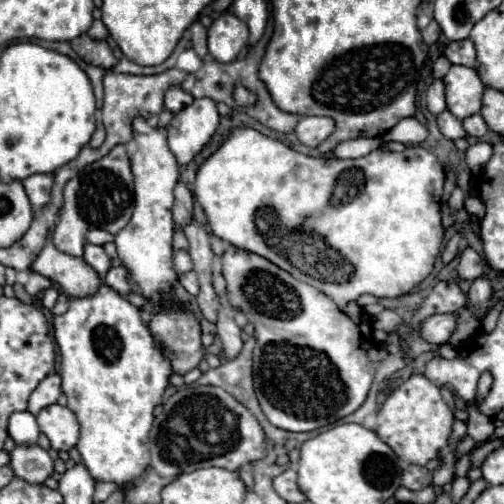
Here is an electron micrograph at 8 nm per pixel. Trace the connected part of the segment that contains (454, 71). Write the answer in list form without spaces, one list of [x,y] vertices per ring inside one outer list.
[[[452,66],[444,76],[444,86],[446,86],[446,106],[458,120],[464,120],[480,112],[486,88],[474,68]]]

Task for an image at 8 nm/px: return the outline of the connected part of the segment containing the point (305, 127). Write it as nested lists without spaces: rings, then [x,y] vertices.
[[[304,116],[296,126],[296,136],[306,146],[320,146],[336,128],[336,122],[328,116]]]

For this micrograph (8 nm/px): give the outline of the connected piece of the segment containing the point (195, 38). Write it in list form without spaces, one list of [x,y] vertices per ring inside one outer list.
[[[194,22],[190,26],[190,40],[192,40],[192,48],[194,52],[204,58],[208,54],[208,46],[206,46],[206,28],[200,22]]]

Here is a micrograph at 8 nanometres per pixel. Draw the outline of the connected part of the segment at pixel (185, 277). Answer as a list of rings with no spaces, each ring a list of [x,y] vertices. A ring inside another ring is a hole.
[[[186,272],[186,274],[182,274],[178,282],[180,282],[192,296],[198,294],[198,278],[196,278],[194,272]]]

